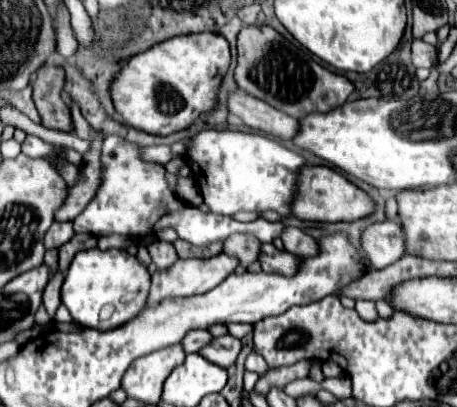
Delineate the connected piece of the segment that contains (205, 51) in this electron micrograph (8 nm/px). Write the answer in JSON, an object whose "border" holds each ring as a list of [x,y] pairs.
{"border":[[[201,32],[175,36],[129,58],[111,86],[115,110],[123,120],[147,134],[167,136],[187,130],[203,114],[215,110],[223,76],[229,70],[231,48],[221,34]]]}

